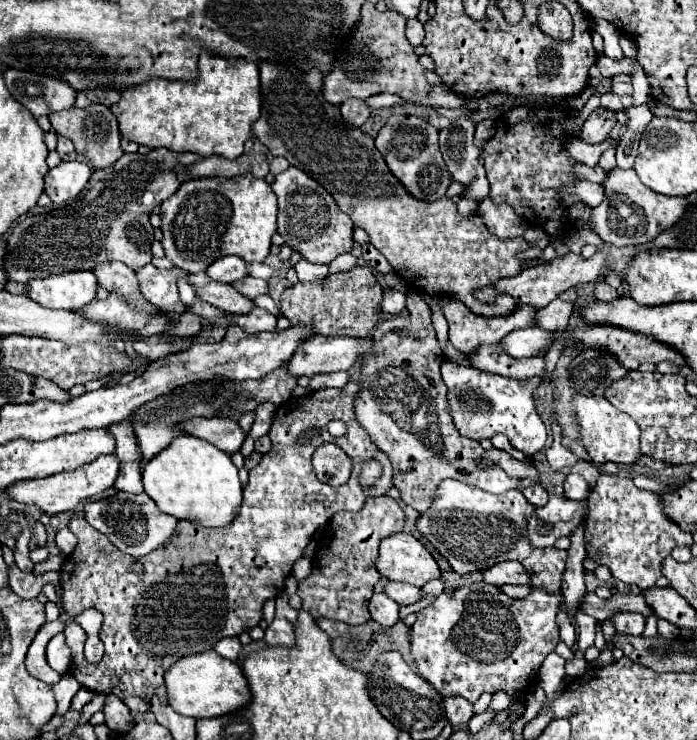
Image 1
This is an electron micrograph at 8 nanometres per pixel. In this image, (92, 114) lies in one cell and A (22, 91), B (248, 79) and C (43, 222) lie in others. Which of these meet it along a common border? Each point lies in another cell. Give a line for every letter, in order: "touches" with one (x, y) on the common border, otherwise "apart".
A: touches (60, 110)
B: touches (117, 122)
C: touches (116, 160)

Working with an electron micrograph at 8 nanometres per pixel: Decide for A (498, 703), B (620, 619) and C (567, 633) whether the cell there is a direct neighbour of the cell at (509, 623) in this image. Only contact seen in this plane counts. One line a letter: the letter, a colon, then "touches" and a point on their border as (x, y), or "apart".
A: touches (505, 691)
B: apart
C: touches (556, 622)

